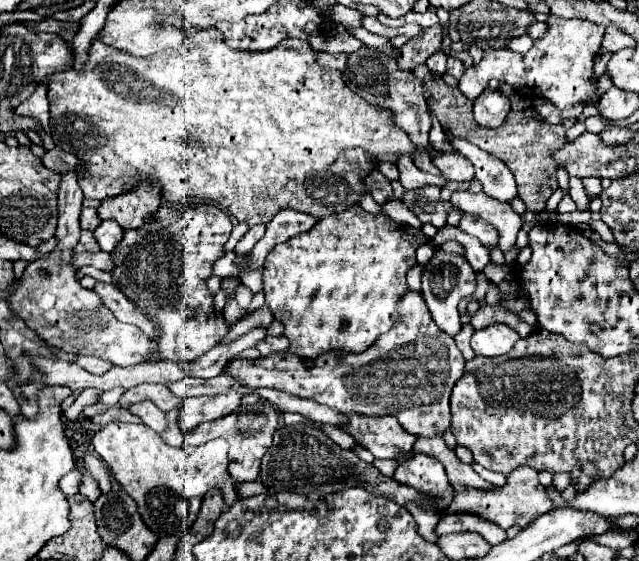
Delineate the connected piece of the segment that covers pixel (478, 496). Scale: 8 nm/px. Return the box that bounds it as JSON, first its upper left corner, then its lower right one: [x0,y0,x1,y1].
[446,466,555,530]

